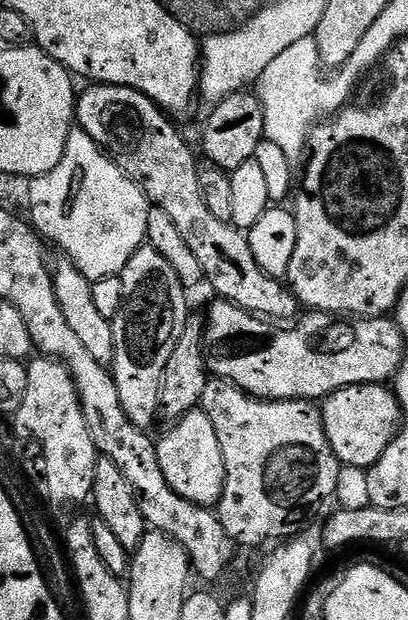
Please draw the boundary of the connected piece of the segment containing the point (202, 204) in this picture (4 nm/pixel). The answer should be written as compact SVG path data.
M92 83L87 88L85 93L83 90L76 98L75 124L84 129L86 135L94 139L94 143L98 143L98 147L111 157L112 162L148 196L149 202L155 208L170 215L170 220L178 226L182 239L186 239L190 252L197 257L198 264L202 266L204 280L209 286L212 284L215 296L265 319L295 318L301 312L302 306L287 284L275 277L267 277L262 267L258 267L254 251L250 251L247 236L235 225L215 217L210 207L206 207L206 199L202 199L202 191L198 187L200 165L192 154L191 147L184 142L183 135L172 126L173 118L149 97L125 85Z

